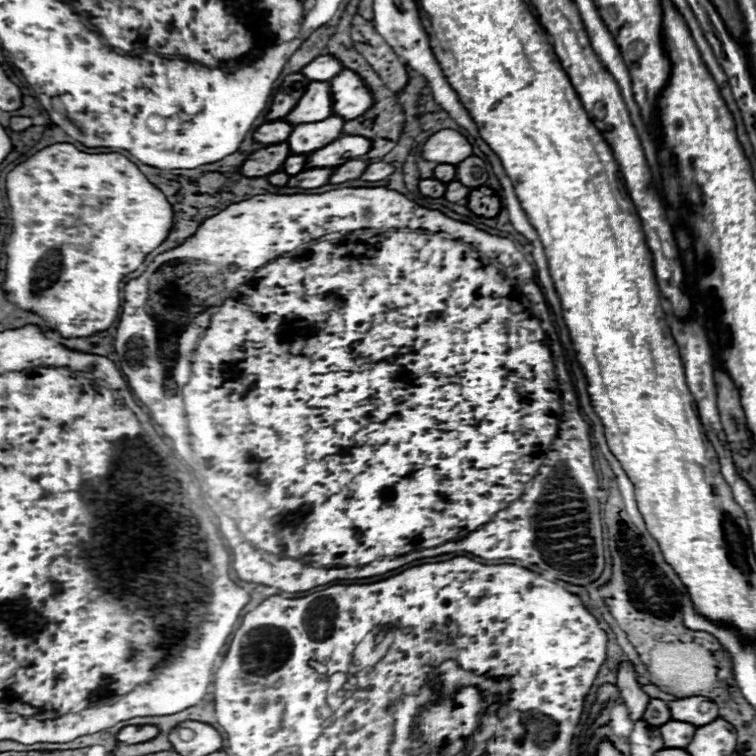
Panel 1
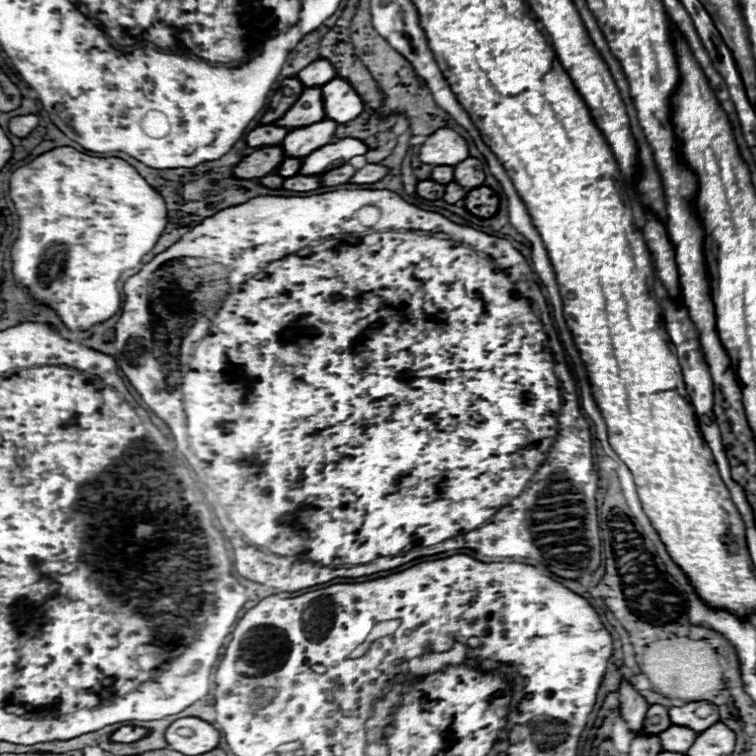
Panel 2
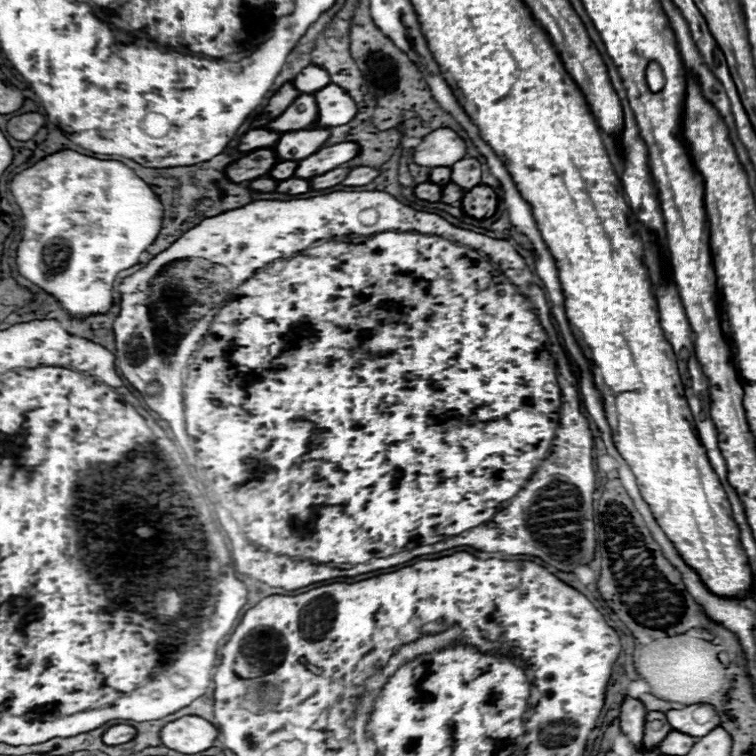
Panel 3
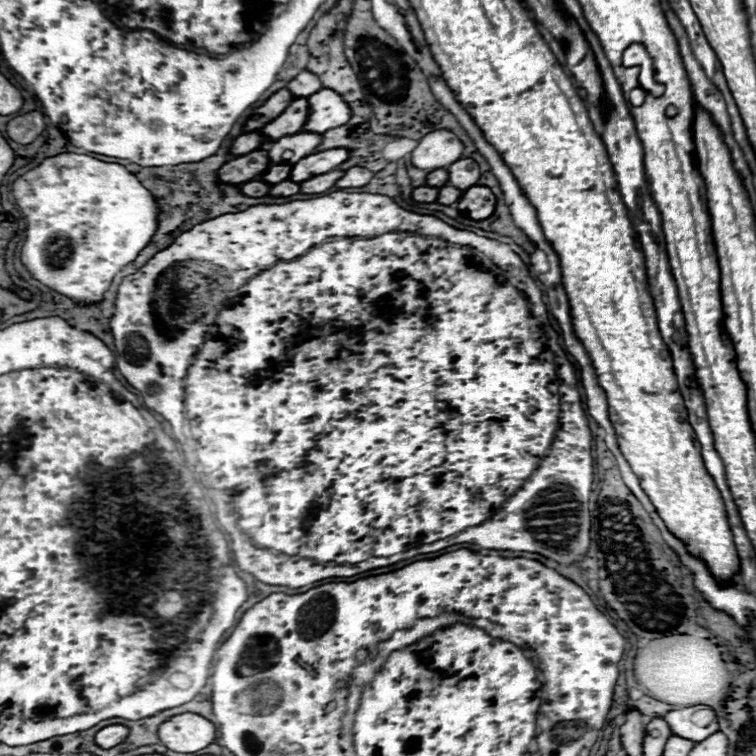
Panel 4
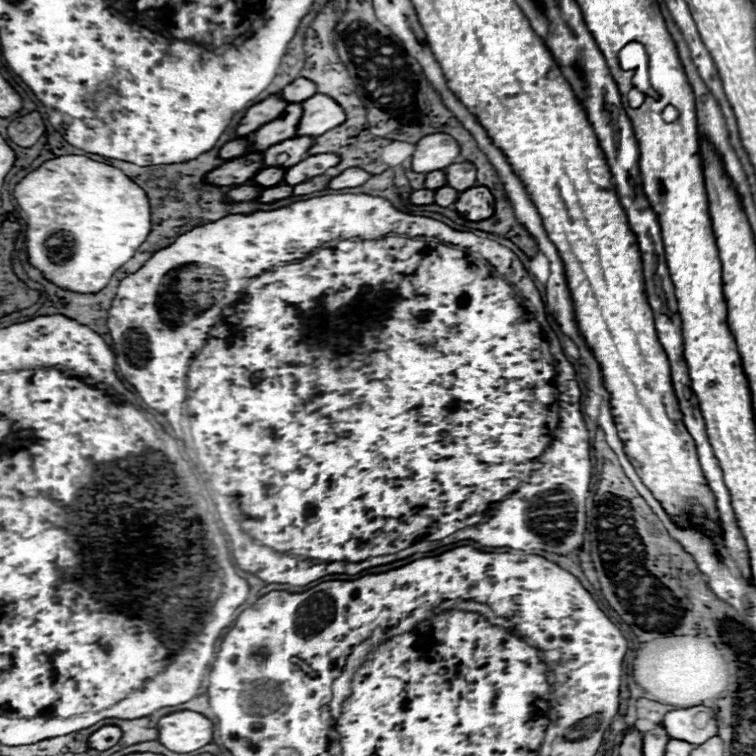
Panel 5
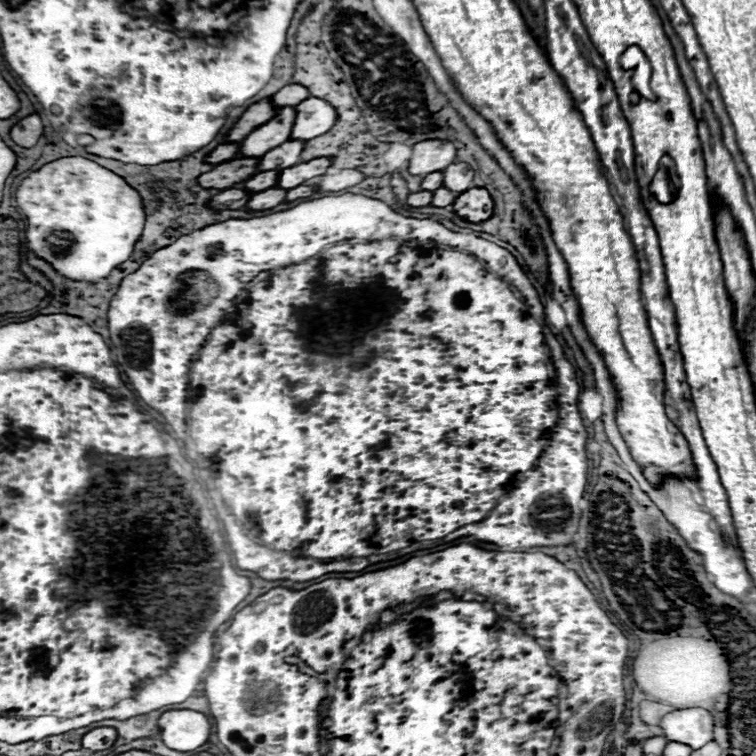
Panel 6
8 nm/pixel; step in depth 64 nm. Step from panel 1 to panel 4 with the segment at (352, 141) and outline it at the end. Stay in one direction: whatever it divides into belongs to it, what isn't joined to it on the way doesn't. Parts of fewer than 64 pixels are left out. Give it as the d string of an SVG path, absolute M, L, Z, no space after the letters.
M330 148L330 150L314 154L314 156L306 156L306 160L300 160L298 164L294 164L294 168L290 172L290 180L304 182L306 178L326 174L326 172L338 168L342 162L346 162L348 156L350 156L348 148Z

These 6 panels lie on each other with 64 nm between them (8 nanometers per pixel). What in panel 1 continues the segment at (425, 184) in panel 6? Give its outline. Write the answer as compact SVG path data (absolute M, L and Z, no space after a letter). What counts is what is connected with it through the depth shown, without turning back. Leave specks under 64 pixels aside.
M438 164L434 168L434 178L448 184L448 182L452 182L456 178L456 168L452 164Z

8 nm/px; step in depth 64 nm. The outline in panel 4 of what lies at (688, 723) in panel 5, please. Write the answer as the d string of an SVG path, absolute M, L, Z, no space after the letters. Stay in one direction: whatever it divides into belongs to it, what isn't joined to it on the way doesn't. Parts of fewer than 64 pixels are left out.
M690 706L672 710L666 716L666 722L670 724L672 734L702 742L706 736L718 732L718 718L710 706Z

